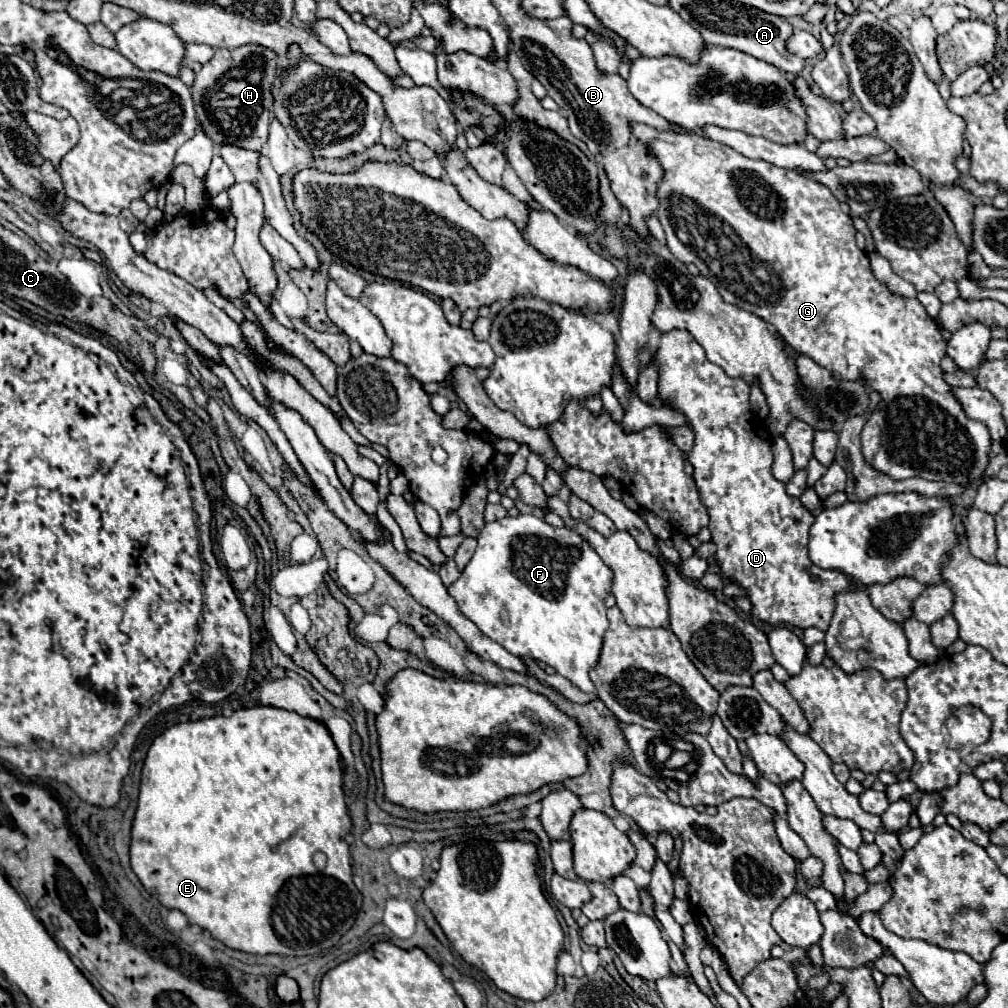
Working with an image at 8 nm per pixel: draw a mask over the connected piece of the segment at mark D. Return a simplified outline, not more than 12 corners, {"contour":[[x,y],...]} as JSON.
{"contour":[[683,329],[661,335],[659,399],[719,575],[769,625],[827,631],[857,581],[809,559],[815,515],[773,477],[773,439]]}

